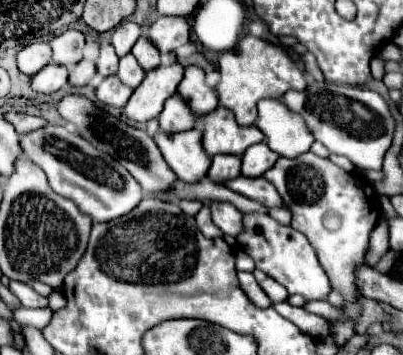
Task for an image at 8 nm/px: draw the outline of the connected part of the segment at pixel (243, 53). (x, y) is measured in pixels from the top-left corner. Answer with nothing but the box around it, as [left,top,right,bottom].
[216,36,306,126]

